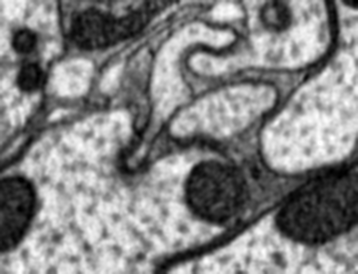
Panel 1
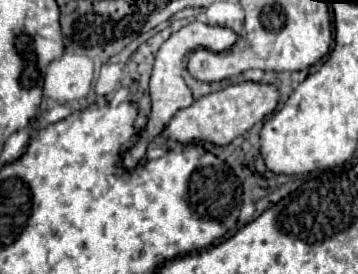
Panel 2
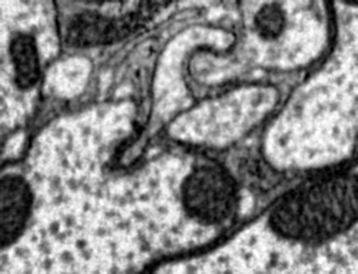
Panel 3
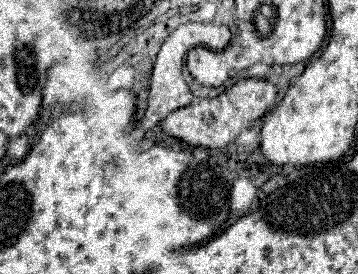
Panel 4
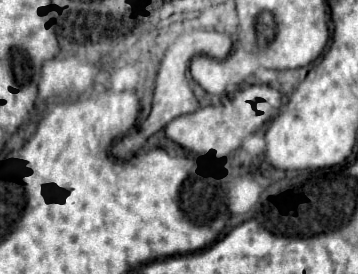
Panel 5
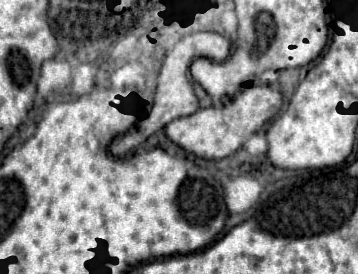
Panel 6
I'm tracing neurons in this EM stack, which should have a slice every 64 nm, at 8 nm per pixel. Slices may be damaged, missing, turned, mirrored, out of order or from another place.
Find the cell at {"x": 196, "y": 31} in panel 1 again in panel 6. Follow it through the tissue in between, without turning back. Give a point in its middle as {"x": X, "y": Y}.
{"x": 175, "y": 98}

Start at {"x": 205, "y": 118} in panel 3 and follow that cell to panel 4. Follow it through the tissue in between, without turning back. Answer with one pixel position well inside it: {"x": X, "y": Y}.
{"x": 214, "y": 123}

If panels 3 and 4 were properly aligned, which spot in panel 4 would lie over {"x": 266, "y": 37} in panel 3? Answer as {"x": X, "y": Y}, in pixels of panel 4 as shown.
{"x": 263, "y": 32}

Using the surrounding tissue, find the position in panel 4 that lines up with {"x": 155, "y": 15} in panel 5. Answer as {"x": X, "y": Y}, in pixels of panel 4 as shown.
{"x": 152, "y": 10}

